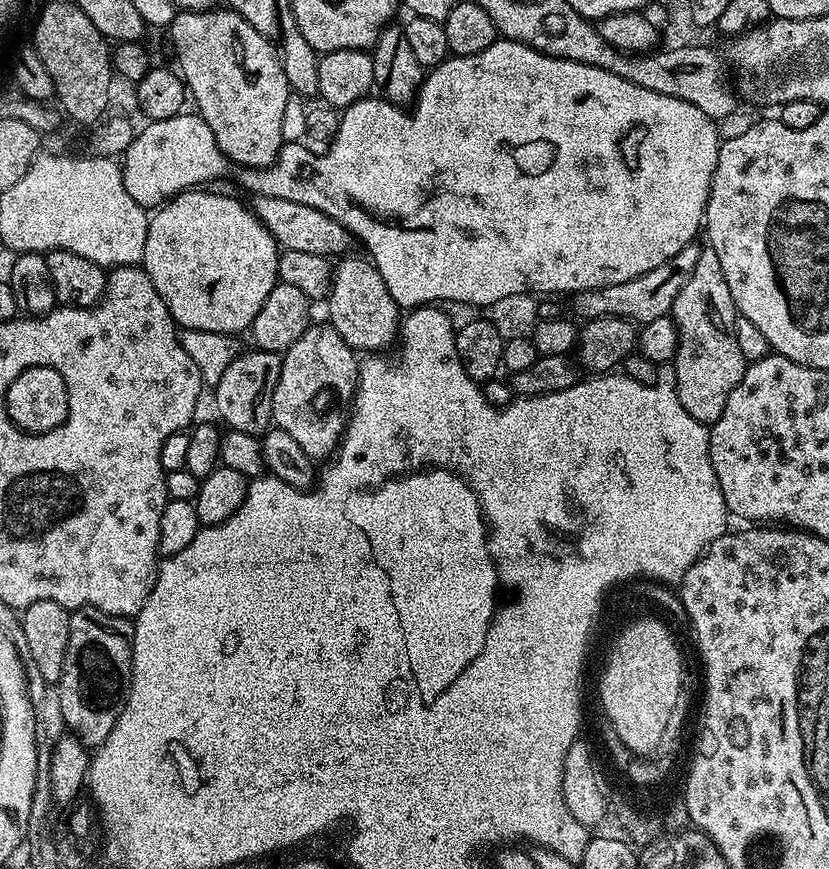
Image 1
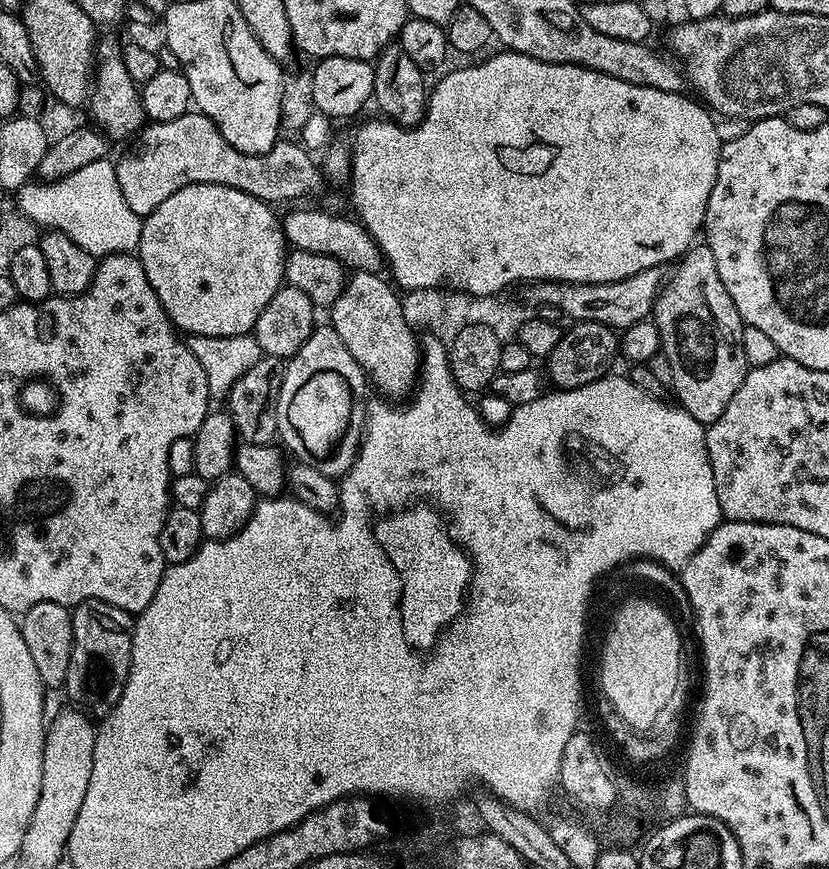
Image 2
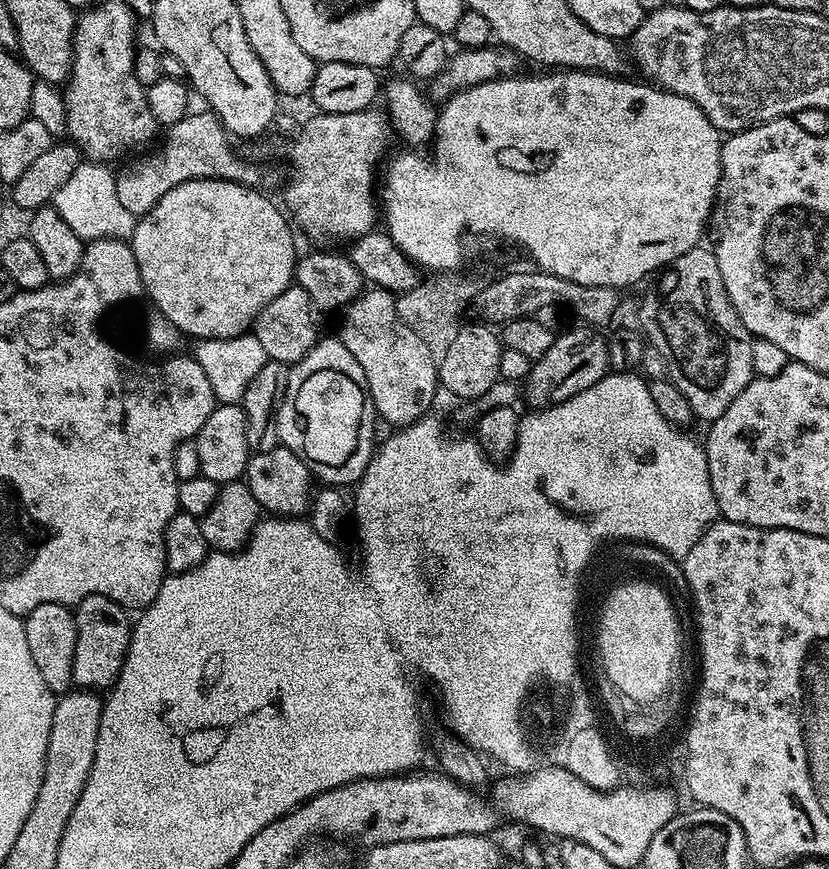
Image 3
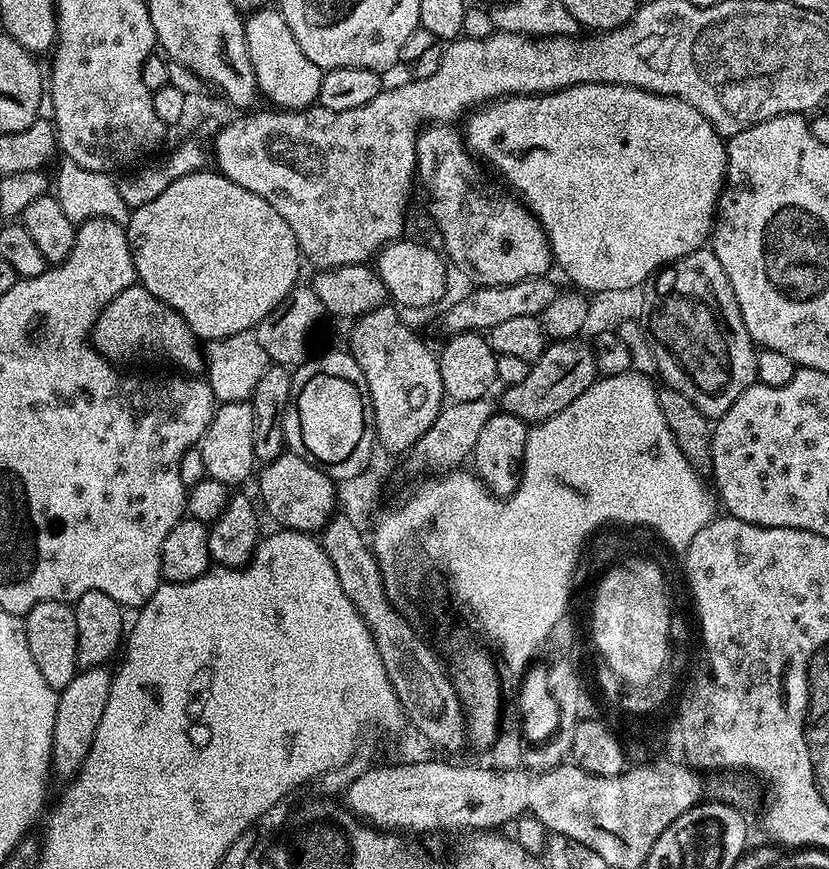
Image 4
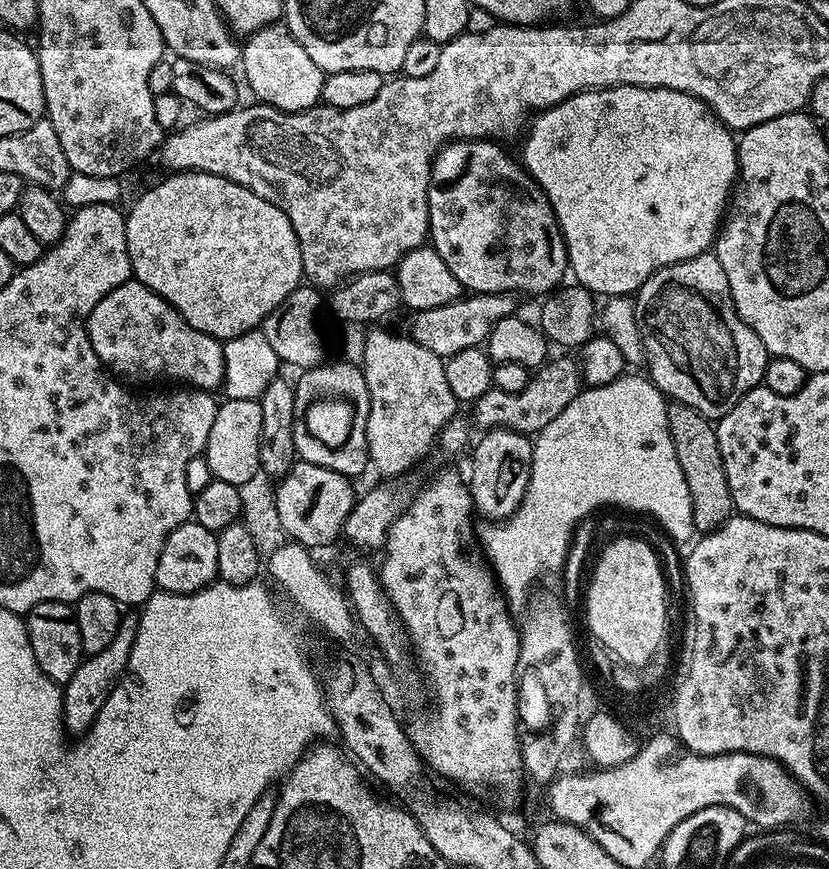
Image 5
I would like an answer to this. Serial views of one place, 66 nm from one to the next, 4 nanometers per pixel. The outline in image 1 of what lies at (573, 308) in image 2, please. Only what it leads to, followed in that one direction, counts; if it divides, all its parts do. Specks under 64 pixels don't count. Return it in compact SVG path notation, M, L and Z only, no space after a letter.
M699 243L687 244L682 246L682 250L678 250L678 254L674 254L674 258L662 262L662 266L654 266L654 270L646 270L646 274L638 274L638 278L630 278L630 282L614 282L614 286L602 286L579 293L575 297L576 308L584 315L585 321L603 316L617 316L631 320L637 326L654 322L654 318L669 315L674 298L678 296L678 290L682 290L690 274L694 274L700 249Z

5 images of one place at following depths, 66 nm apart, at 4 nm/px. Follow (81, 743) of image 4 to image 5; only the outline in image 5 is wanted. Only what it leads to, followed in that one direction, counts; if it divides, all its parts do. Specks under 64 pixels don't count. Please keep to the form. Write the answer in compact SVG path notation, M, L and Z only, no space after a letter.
M125 615L118 626L118 634L114 634L110 646L106 646L106 650L98 650L98 654L85 656L78 670L74 670L74 678L70 678L70 682L63 685L64 727L71 735L73 732L73 737L79 738L90 730L90 726L98 718L98 710L106 706L106 698L110 698L114 686L127 672L130 650L134 650L136 622L135 615Z

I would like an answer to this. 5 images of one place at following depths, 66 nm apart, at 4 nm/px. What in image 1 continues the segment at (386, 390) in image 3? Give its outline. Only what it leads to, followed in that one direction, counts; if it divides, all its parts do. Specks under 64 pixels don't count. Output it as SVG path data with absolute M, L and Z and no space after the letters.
M345 255L335 265L332 288L326 297L327 319L332 328L338 330L341 338L357 353L380 354L388 350L384 348L397 343L402 309L394 302L394 298L390 298L390 290L386 290L386 282L382 282L382 274L378 274L371 259L356 255Z

